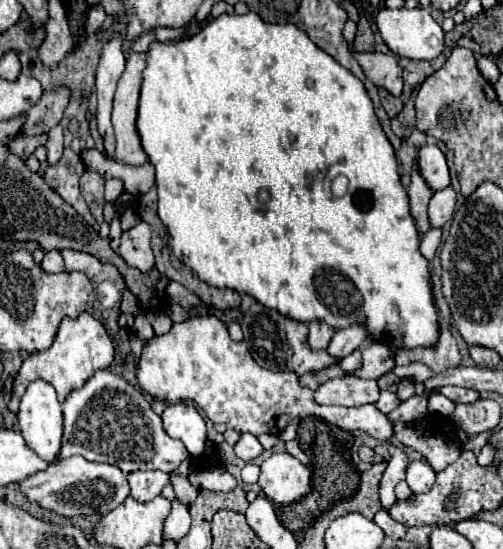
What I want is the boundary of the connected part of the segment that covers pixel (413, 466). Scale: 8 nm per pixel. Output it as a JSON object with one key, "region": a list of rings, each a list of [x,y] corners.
{"region":[[[410,462],[406,468],[406,482],[414,494],[424,494],[432,488],[436,472],[428,462]]]}

